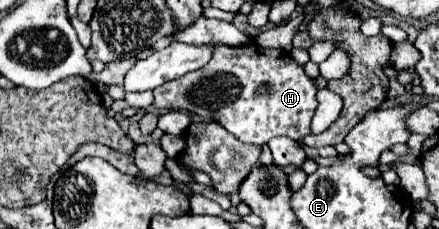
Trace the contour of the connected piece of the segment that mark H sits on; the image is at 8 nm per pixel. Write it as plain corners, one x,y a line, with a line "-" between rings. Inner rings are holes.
248,43
240,47
216,47
212,59
202,69
190,71
154,89
154,107
188,111
202,119
218,121
242,143
264,145
280,135
294,141
302,141
310,135
310,123
318,101
314,81
290,53
-
262,85
268,87
268,91
258,95
258,87

